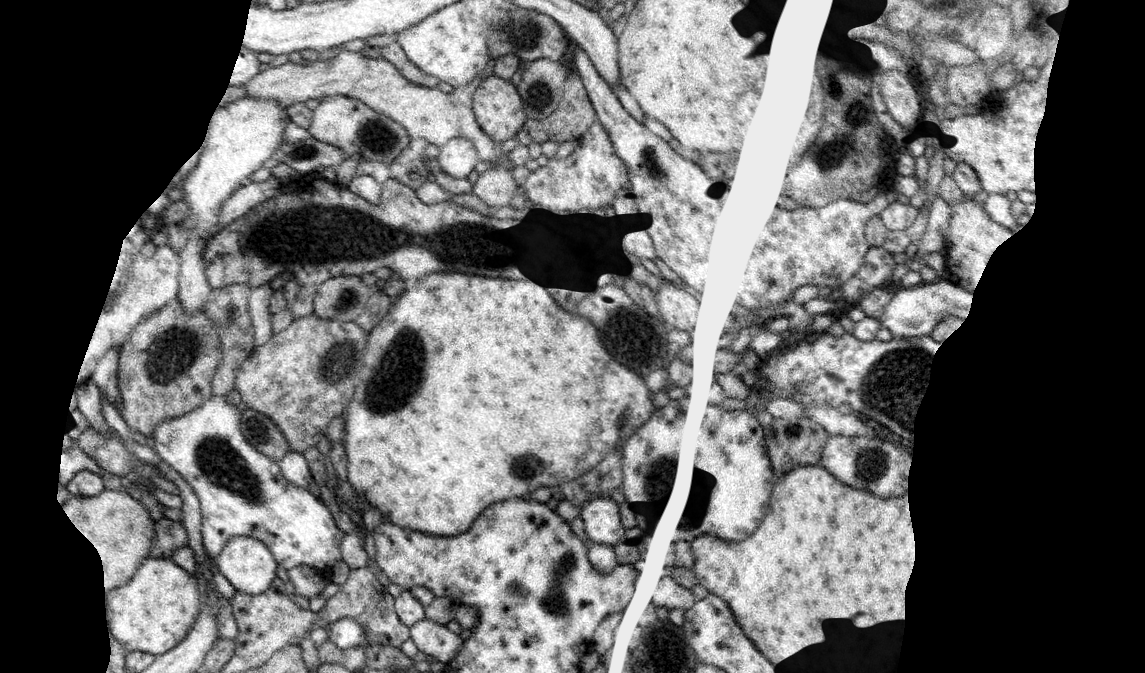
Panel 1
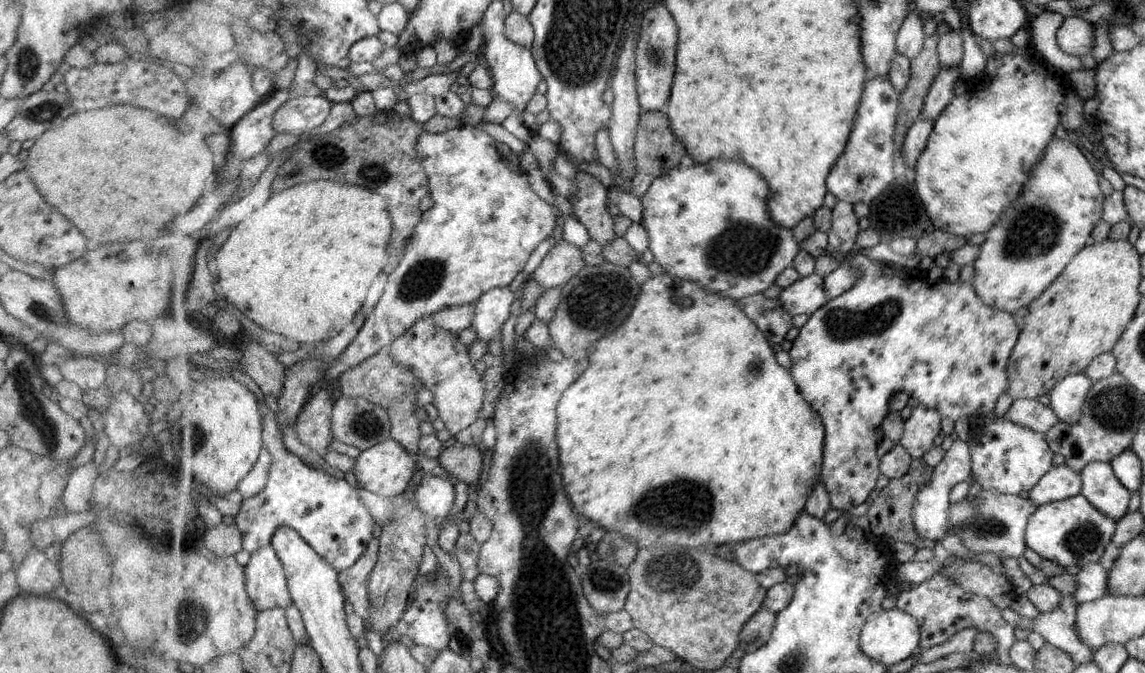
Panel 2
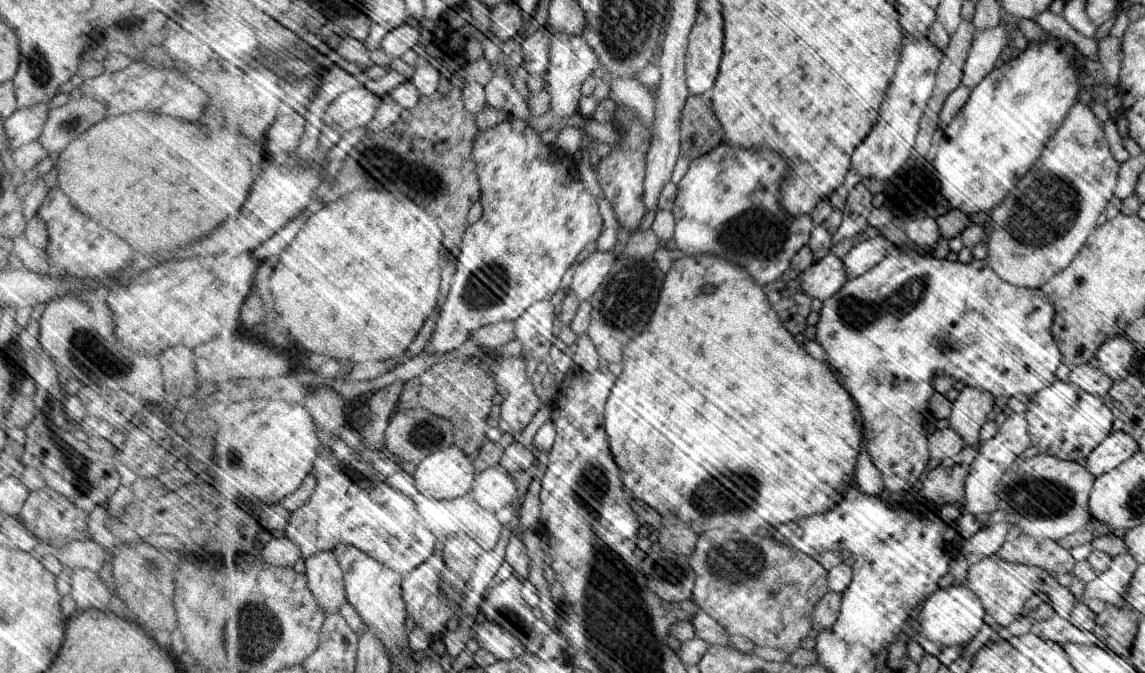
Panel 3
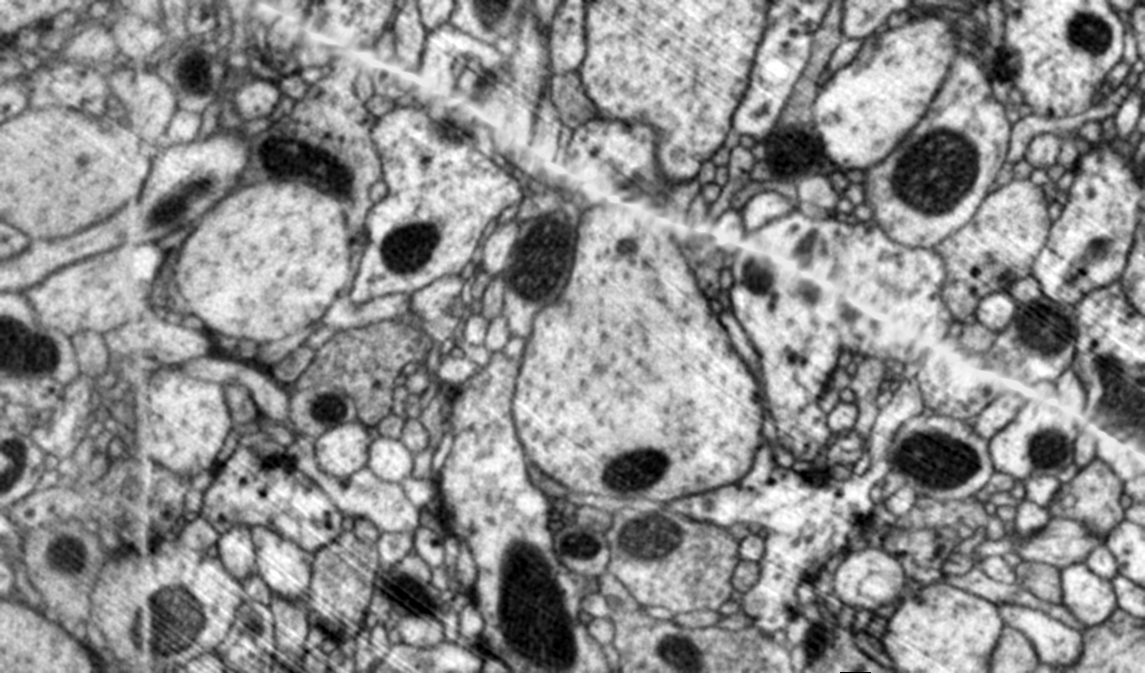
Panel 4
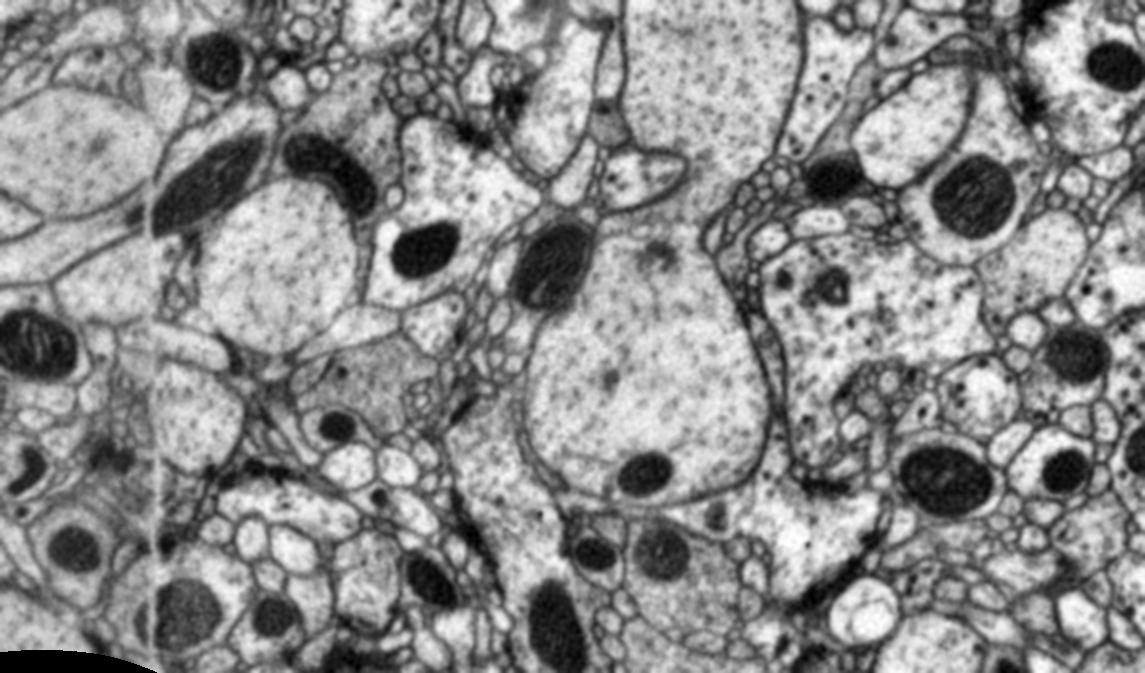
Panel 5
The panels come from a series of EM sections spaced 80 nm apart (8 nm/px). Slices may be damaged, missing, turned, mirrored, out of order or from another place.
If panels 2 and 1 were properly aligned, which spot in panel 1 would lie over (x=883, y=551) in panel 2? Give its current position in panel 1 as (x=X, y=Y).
(x=328, y=575)

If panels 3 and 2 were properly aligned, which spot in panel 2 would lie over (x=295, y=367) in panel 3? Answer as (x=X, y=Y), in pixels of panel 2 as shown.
(x=245, y=345)

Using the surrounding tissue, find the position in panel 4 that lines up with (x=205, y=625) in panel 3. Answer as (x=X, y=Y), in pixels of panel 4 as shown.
(x=117, y=614)

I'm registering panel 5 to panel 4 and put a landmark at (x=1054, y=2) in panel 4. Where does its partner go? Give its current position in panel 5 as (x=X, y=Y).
(x=1084, y=35)

